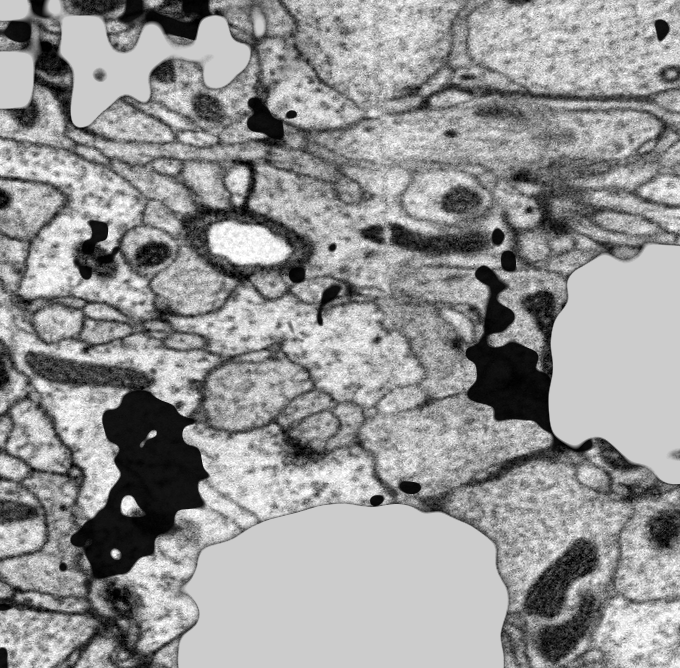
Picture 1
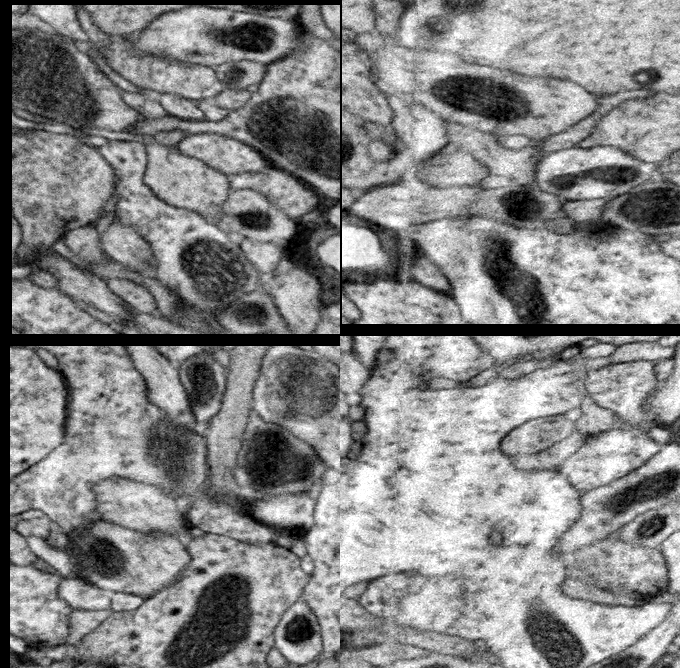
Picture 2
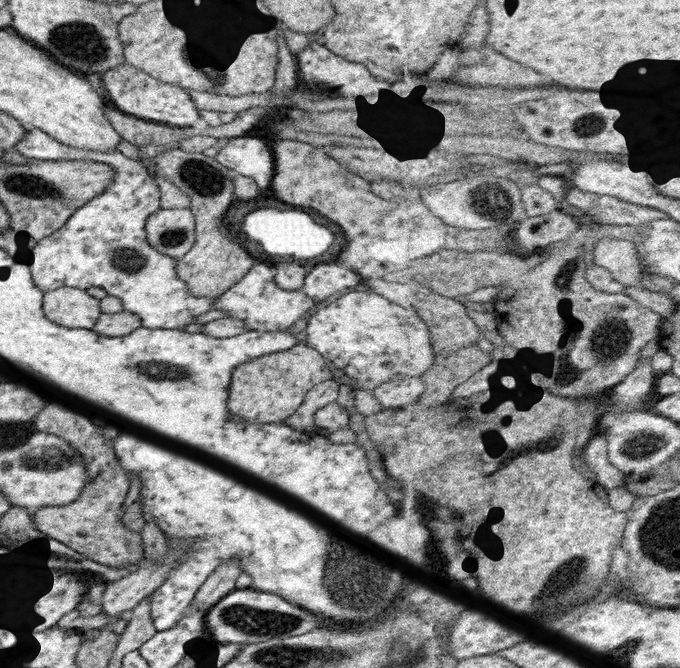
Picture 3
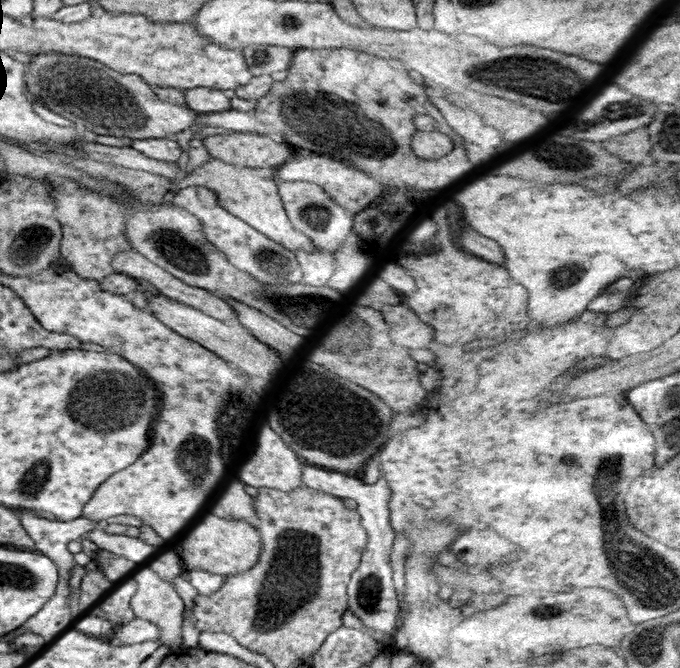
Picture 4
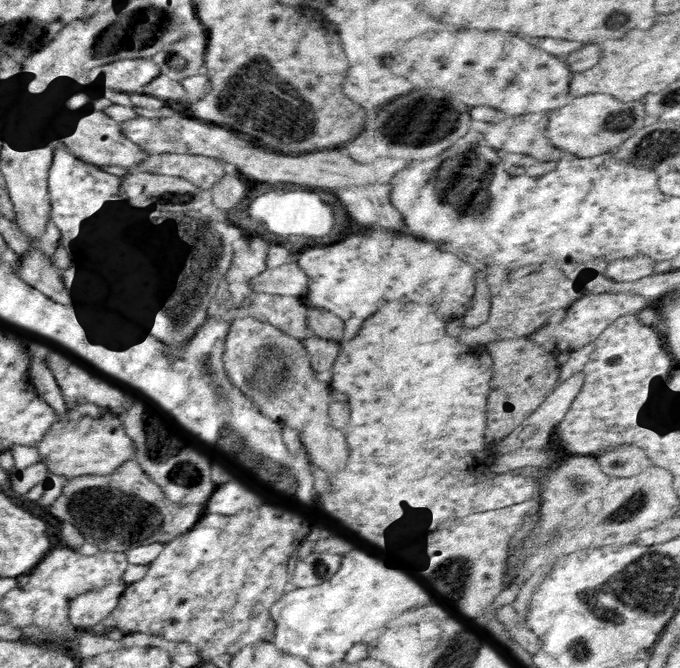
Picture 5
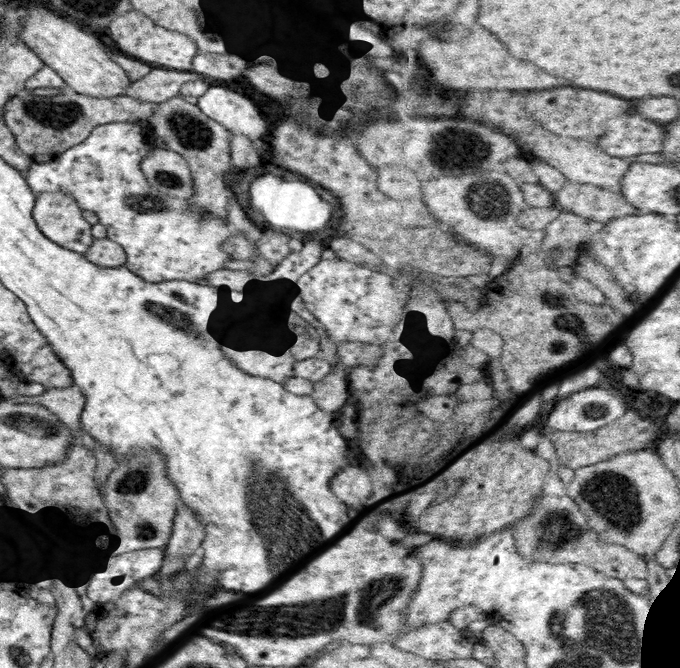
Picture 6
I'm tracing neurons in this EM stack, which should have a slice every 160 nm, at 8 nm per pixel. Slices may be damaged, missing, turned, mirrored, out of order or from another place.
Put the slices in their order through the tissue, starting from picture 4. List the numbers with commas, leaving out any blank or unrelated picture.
4, 2, 5, 6, 3, 1

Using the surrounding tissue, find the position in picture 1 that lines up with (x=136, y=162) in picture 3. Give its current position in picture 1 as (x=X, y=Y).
(x=113, y=181)

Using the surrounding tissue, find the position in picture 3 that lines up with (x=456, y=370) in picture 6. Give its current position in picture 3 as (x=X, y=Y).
(x=482, y=394)

